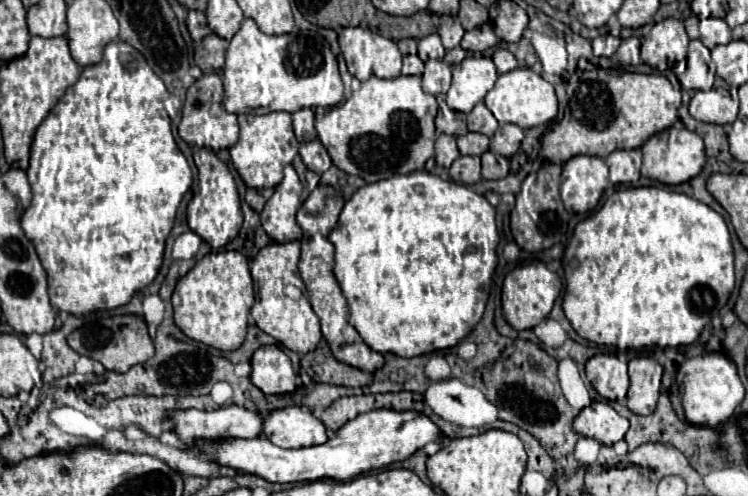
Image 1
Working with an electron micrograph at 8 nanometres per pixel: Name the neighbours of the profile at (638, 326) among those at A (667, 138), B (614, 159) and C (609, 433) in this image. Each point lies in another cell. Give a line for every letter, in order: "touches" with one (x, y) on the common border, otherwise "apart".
A: touches (663, 185)
B: touches (626, 185)
C: apart

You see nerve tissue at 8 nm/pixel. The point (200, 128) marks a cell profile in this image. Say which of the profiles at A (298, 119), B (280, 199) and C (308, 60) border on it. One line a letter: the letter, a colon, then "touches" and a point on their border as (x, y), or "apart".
A: apart
B: apart
C: touches (223, 96)

